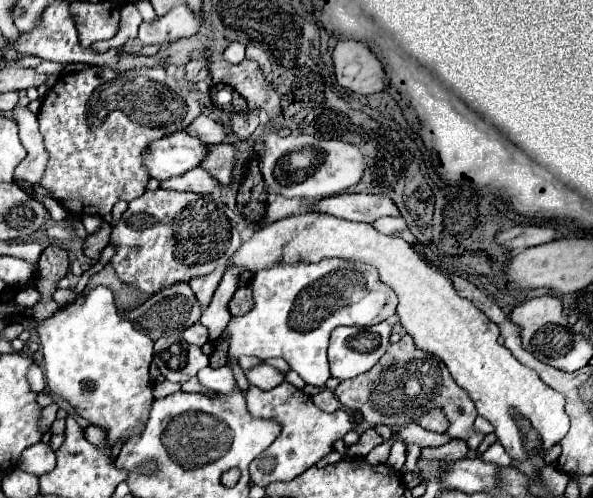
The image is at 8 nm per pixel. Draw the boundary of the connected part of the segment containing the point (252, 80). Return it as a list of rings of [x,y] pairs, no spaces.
[[[243,59],[239,65],[231,65],[227,61],[213,61],[209,69],[211,69],[211,83],[219,81],[235,87],[243,99],[255,101],[255,105],[265,109],[269,117],[275,117],[281,111],[279,95],[273,89],[273,85],[267,83],[257,61]]]

